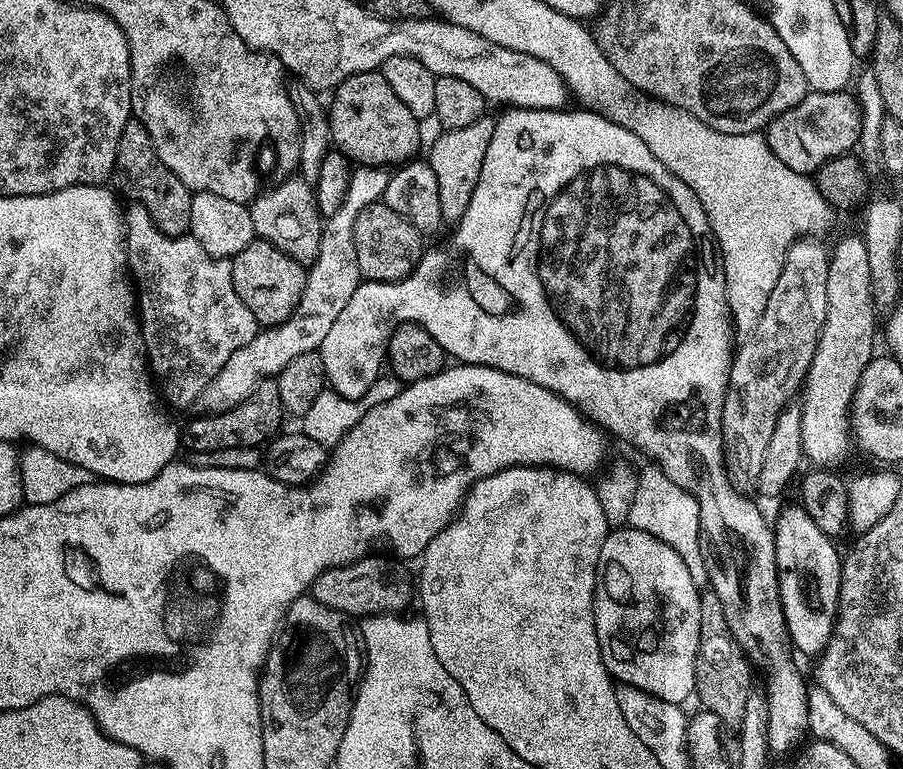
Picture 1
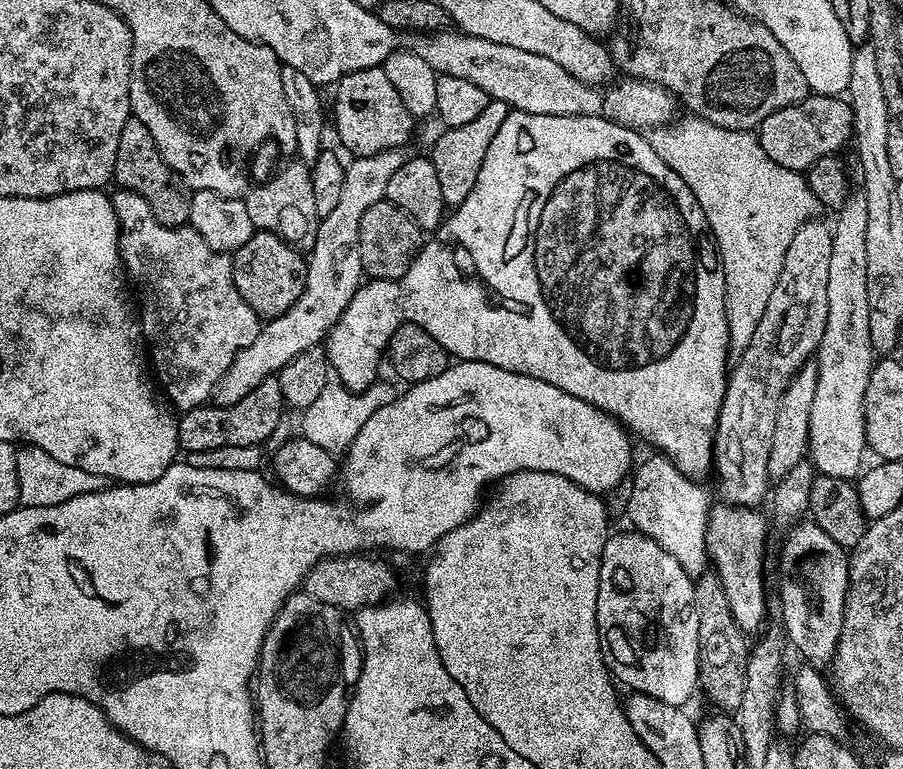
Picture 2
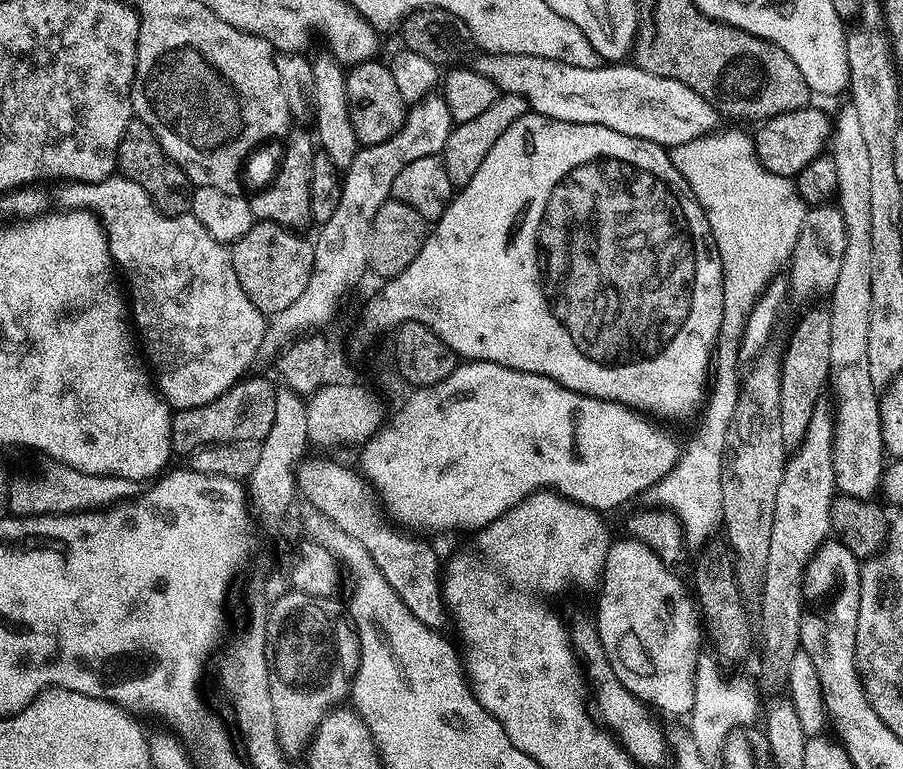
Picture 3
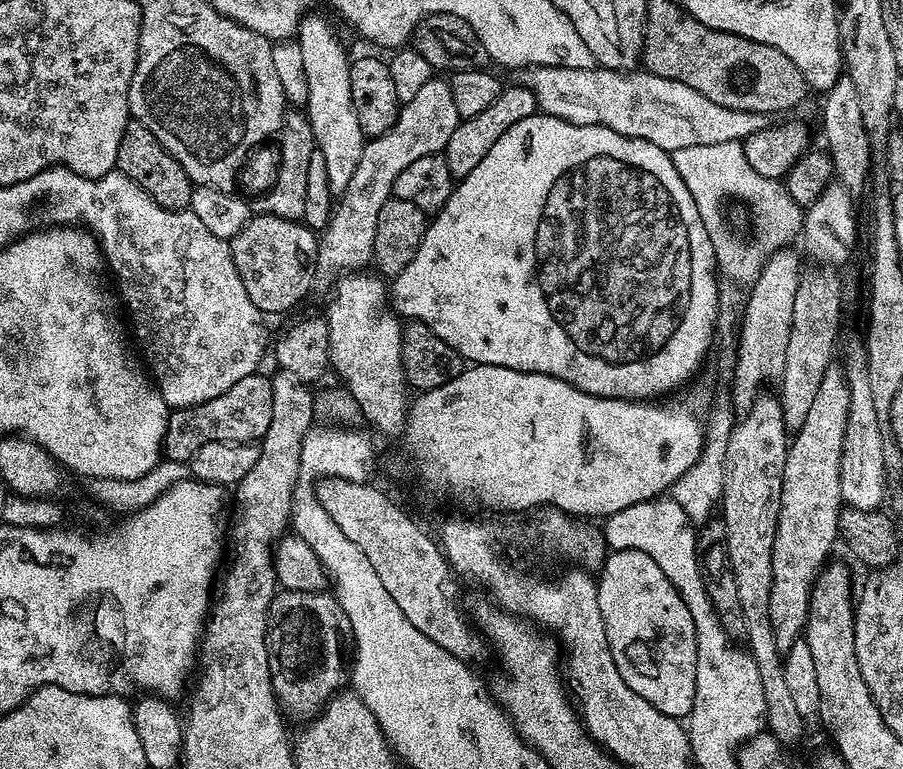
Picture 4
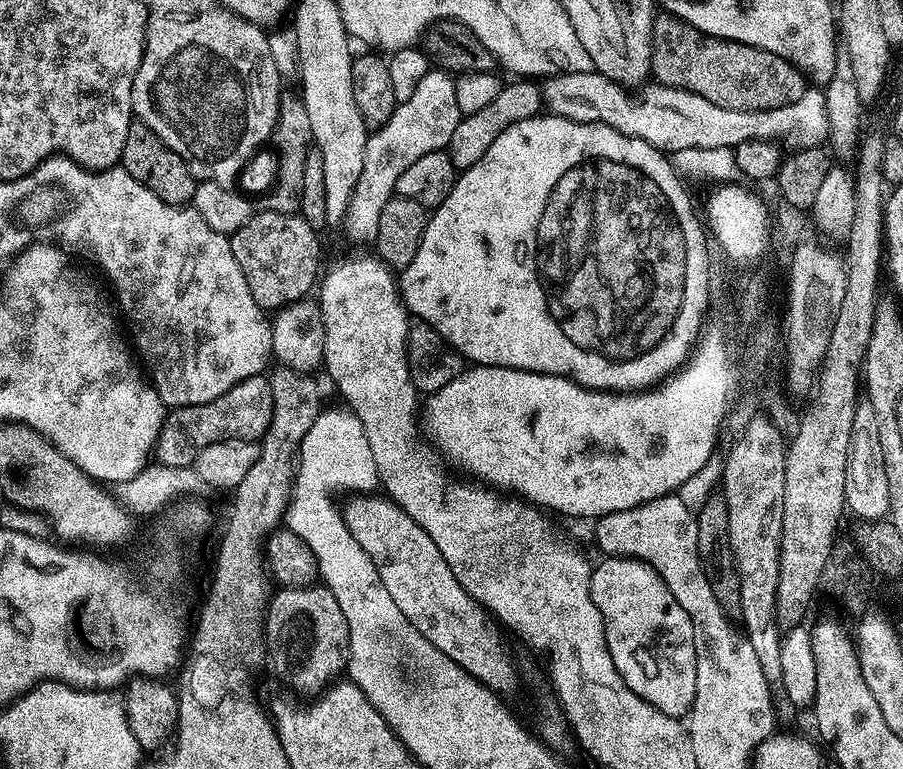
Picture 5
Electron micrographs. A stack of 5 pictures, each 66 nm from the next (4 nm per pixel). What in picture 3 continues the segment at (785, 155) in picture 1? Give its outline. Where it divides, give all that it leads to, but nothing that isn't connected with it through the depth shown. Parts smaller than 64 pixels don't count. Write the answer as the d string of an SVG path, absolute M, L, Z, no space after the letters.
M815 106L769 116L754 132L756 157L774 174L795 178L811 160L821 156L829 147L833 125L830 116Z

